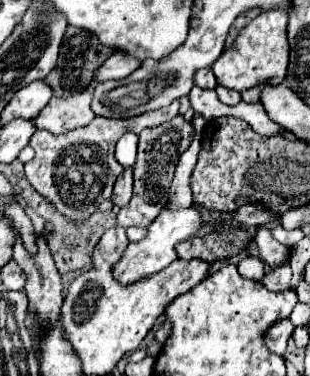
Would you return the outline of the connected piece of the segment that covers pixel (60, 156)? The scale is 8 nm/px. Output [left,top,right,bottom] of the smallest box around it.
[26,101,178,219]

